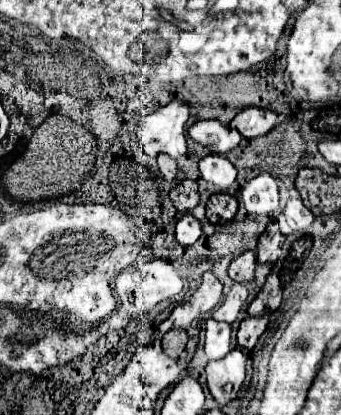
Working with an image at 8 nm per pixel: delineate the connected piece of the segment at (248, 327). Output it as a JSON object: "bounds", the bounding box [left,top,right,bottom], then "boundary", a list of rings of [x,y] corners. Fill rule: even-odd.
{"bounds":[238,317,268,349],"boundary":[[[244,317],[238,329],[238,345],[244,349],[252,349],[258,337],[266,331],[268,319],[266,317]]]}

